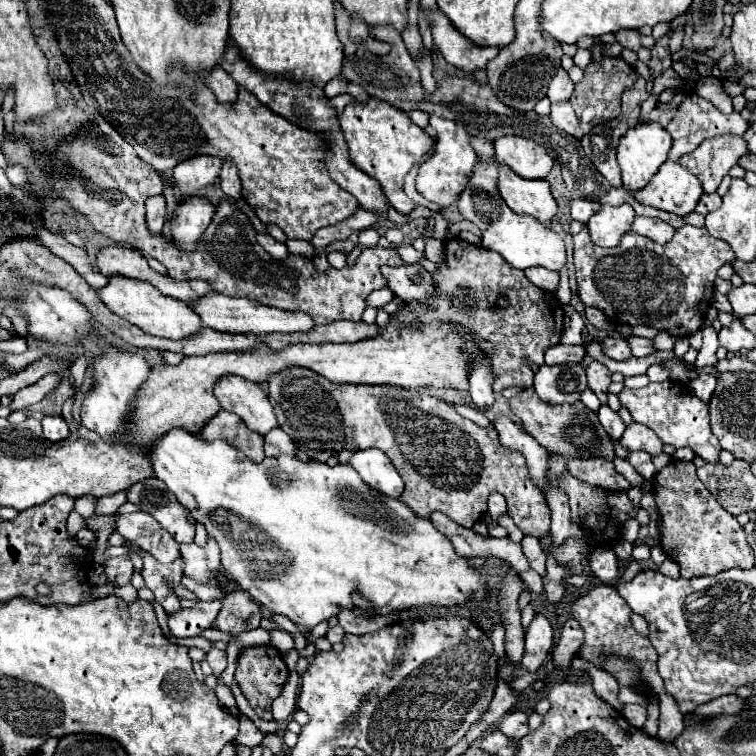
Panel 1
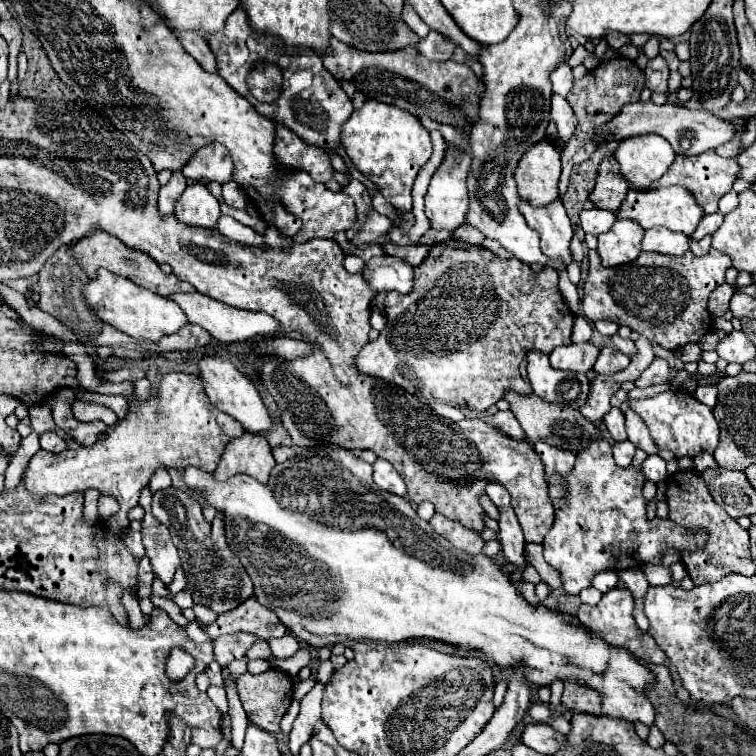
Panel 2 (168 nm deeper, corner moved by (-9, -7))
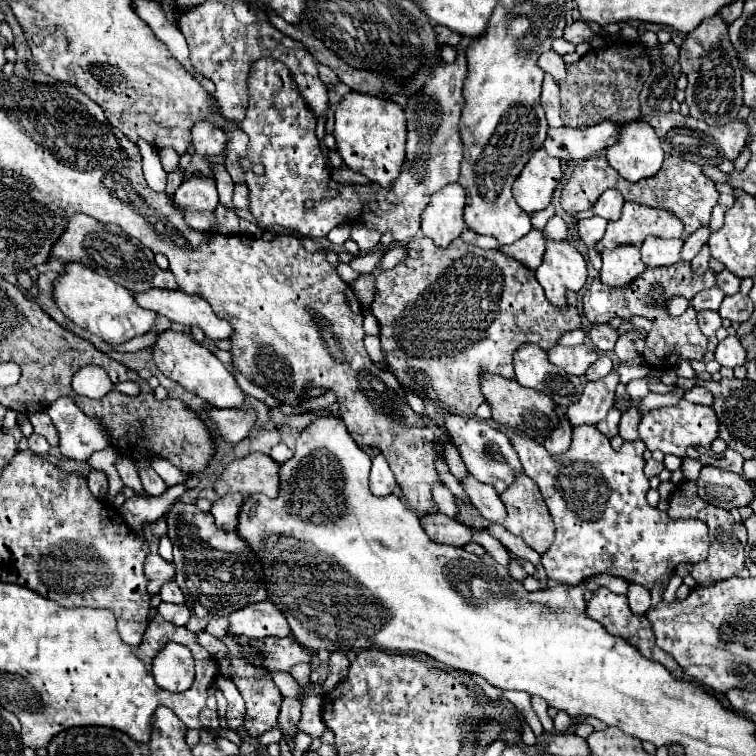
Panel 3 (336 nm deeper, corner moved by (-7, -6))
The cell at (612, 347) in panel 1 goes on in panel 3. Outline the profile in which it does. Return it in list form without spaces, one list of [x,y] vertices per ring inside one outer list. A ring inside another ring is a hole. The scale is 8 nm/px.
[[[604,354],[604,356],[600,356],[600,358],[586,370],[586,380],[598,380],[598,378],[604,378],[610,370],[612,370],[612,360]]]

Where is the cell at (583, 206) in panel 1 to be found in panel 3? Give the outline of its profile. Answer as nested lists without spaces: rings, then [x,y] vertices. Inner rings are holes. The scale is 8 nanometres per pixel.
[[[592,216],[586,220],[578,222],[578,236],[582,238],[582,242],[586,242],[586,246],[596,246],[596,242],[600,242],[600,238],[606,232],[606,220],[600,216]]]

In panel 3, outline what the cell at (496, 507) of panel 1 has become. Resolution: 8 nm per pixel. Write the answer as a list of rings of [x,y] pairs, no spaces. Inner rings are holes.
[[[448,414],[448,418],[444,420],[444,428],[448,430],[454,446],[458,448],[468,472],[476,480],[494,486],[494,490],[498,494],[502,494],[512,484],[514,474],[518,470],[522,470],[518,454],[514,452],[508,436],[502,434],[500,430],[488,426],[486,422],[478,422],[474,418],[464,418],[464,416],[458,416],[458,414]]]

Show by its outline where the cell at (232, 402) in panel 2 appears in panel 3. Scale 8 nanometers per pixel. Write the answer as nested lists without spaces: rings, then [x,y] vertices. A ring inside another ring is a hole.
[[[166,330],[158,336],[158,342],[154,344],[154,362],[160,372],[164,372],[168,378],[176,380],[186,390],[198,394],[202,400],[216,408],[242,408],[244,406],[244,392],[238,386],[232,372],[202,344],[194,342],[186,334],[178,334],[172,330]]]

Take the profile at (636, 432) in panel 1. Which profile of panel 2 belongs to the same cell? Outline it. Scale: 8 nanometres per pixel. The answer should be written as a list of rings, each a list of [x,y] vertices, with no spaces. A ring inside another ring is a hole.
[[[632,409],[626,411],[626,433],[628,433],[628,441],[632,441],[638,449],[642,449],[646,453],[658,453],[658,447],[650,439],[650,431],[648,431],[646,423]]]

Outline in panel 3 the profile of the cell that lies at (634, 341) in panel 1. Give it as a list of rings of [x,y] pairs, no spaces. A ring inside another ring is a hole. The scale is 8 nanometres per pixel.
[[[594,324],[590,328],[588,336],[590,336],[590,340],[592,340],[592,344],[596,348],[600,348],[600,350],[606,352],[606,350],[614,348],[614,344],[616,344],[616,340],[618,340],[620,334],[612,326],[608,326],[608,324]]]

